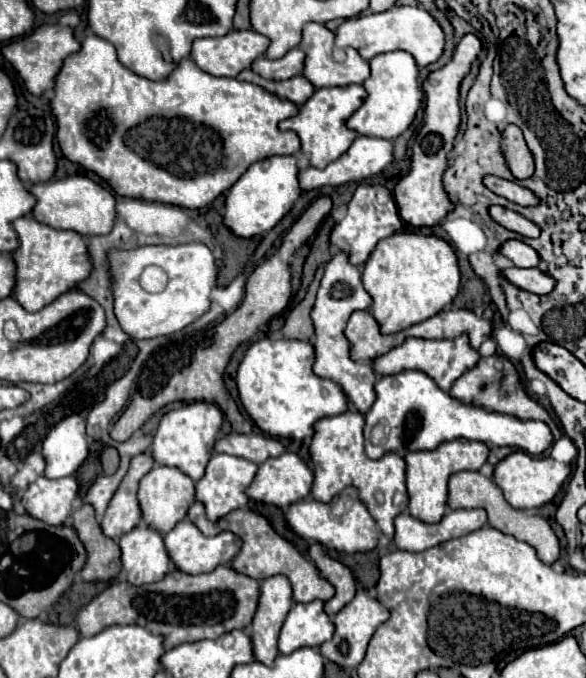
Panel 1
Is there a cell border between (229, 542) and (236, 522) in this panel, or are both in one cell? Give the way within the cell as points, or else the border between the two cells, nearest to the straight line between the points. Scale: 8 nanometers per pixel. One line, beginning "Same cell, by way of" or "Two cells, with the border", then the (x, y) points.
Two cells, with the border (187, 518), (199, 528), (201, 533), (206, 535), (232, 531), (242, 539), (243, 546), (241, 551), (237, 553), (230, 566)

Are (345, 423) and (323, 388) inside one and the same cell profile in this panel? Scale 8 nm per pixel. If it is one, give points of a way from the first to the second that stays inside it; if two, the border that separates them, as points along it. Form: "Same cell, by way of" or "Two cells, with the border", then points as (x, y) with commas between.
Two cells, with the border (312, 437), (314, 435), (314, 424), (318, 420), (321, 420), (323, 417), (340, 415), (341, 413), (345, 413), (345, 411), (348, 411), (350, 408)

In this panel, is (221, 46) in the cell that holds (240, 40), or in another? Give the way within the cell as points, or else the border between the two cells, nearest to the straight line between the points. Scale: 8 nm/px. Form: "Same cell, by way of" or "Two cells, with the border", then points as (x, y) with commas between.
Same cell, by way of (228, 40)

